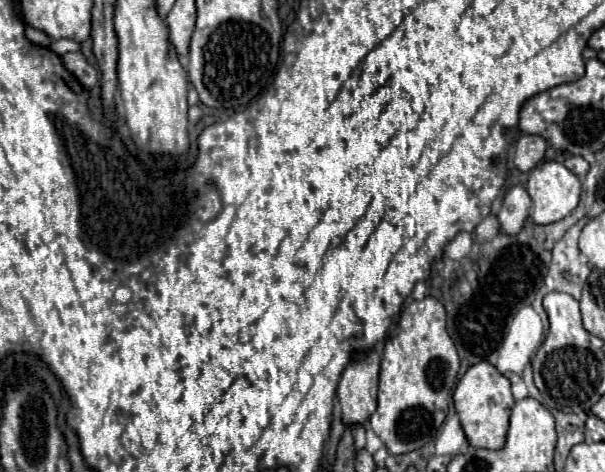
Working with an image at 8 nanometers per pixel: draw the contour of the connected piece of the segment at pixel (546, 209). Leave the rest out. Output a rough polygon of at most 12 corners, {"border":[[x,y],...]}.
{"border":[[563,163],[529,173],[531,219],[549,225],[577,207],[581,183]]}

